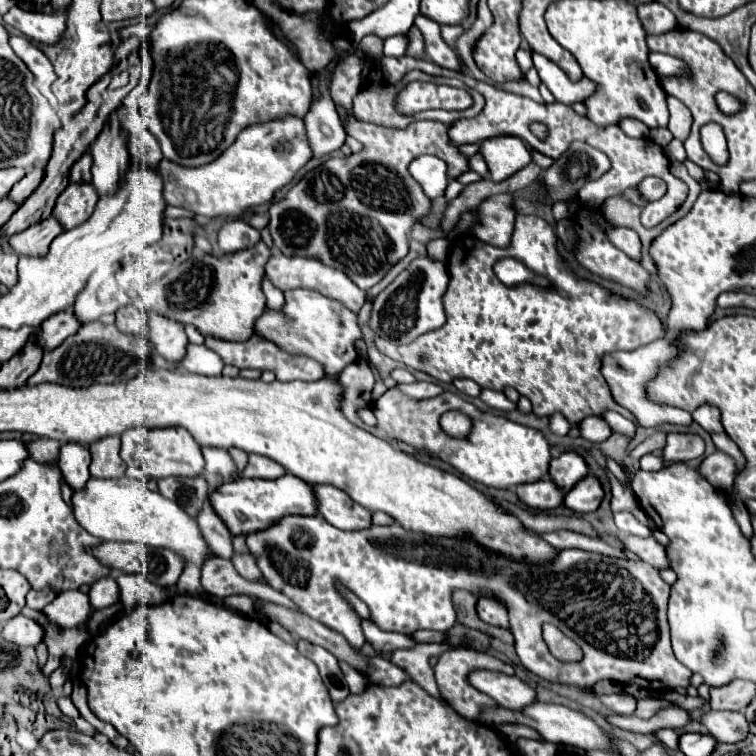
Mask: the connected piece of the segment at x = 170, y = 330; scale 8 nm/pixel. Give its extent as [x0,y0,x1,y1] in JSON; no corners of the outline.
[150,314,190,366]

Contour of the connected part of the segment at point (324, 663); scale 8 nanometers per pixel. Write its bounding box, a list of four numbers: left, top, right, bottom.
[296,640,350,702]

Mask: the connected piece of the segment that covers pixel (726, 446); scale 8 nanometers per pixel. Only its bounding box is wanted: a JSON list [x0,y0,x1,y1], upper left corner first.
[712,432,744,470]

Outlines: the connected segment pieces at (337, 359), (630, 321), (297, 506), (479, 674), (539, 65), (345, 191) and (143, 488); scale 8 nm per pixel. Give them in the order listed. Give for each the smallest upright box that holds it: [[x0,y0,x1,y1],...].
[[254,290,364,376],[376,214,664,436],[210,474,318,534],[468,670,536,710],[534,54,596,104],[268,52,470,292],[72,478,212,596]]

